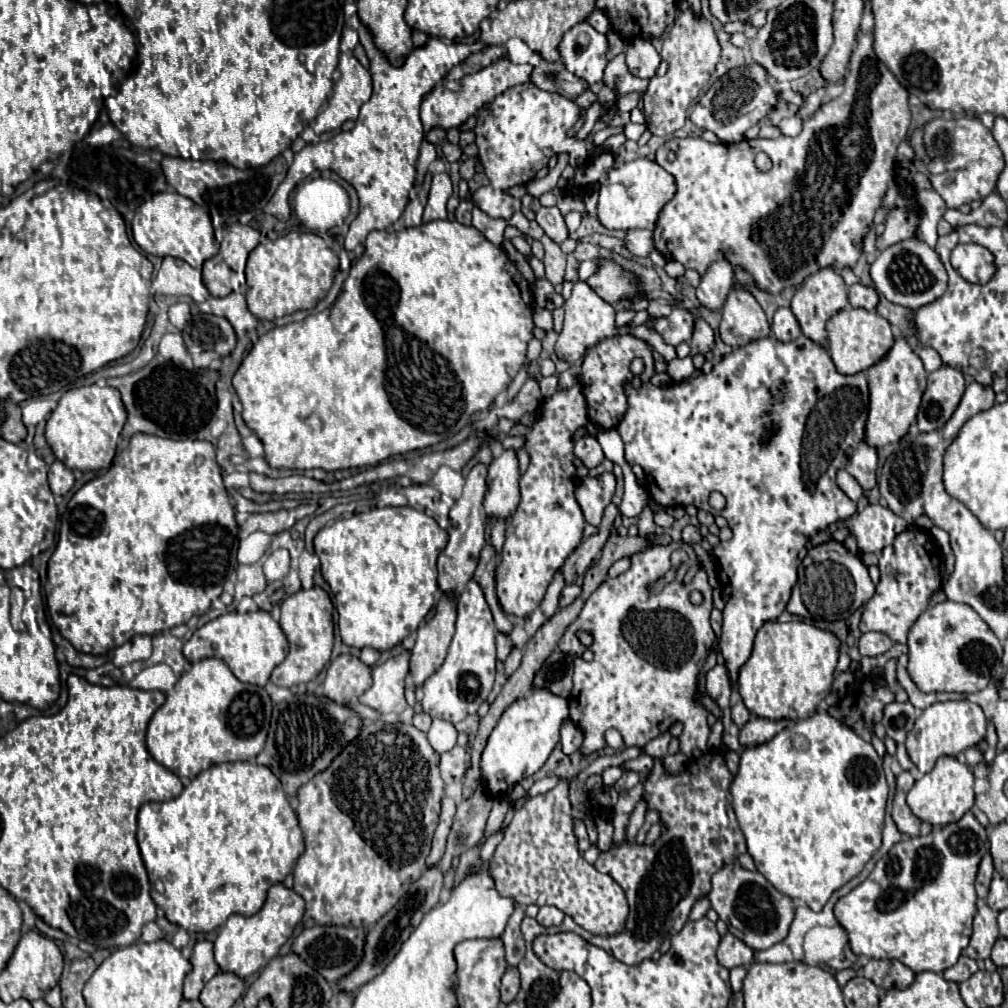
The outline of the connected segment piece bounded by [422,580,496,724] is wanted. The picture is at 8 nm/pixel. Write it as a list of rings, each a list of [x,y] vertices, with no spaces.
[[[470,580],[468,588],[458,596],[458,618],[456,618],[456,634],[452,638],[448,656],[444,664],[422,684],[422,708],[432,718],[440,718],[446,722],[460,722],[468,714],[474,714],[478,706],[488,698],[494,686],[496,674],[496,626],[490,614],[490,608],[484,600],[482,588]]]

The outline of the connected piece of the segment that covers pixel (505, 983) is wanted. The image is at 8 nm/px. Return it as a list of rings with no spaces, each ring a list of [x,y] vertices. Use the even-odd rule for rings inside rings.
[[[508,966],[506,974],[502,976],[502,988],[500,988],[502,1002],[506,1002],[506,1004],[512,1002],[516,998],[518,990],[520,990],[520,974],[518,974],[518,970],[514,966]]]

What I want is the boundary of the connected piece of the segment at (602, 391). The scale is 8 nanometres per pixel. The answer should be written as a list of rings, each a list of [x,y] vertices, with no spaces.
[[[626,334],[626,336],[614,336],[614,338],[602,338],[596,346],[588,348],[584,354],[582,362],[582,392],[586,398],[588,406],[588,418],[602,430],[612,430],[620,420],[624,418],[628,410],[628,400],[626,400],[626,382],[630,382],[634,376],[628,372],[630,362],[640,356],[646,364],[646,370],[642,374],[642,382],[648,382],[656,370],[654,370],[654,358],[652,358],[652,348],[644,340]]]

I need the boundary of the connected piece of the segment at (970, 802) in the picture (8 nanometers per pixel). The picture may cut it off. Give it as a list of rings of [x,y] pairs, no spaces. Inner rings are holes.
[[[940,756],[934,768],[928,774],[924,774],[920,780],[916,780],[906,800],[910,810],[924,822],[930,822],[934,826],[956,822],[966,814],[966,810],[974,806],[974,774],[970,766],[964,764],[962,760],[954,756]]]

